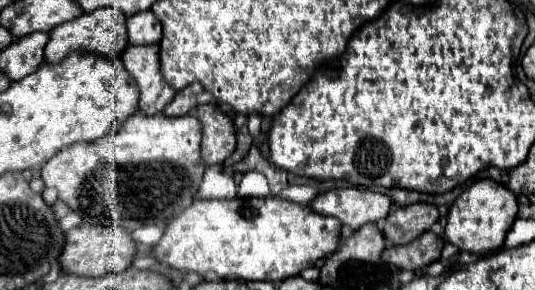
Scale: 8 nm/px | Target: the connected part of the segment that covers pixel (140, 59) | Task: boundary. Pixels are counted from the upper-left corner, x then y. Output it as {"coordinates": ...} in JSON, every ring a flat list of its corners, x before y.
{"coordinates":[[130,45,122,53,122,61,138,81,140,111,146,115,160,113,176,95,176,89,160,75,160,45]]}

